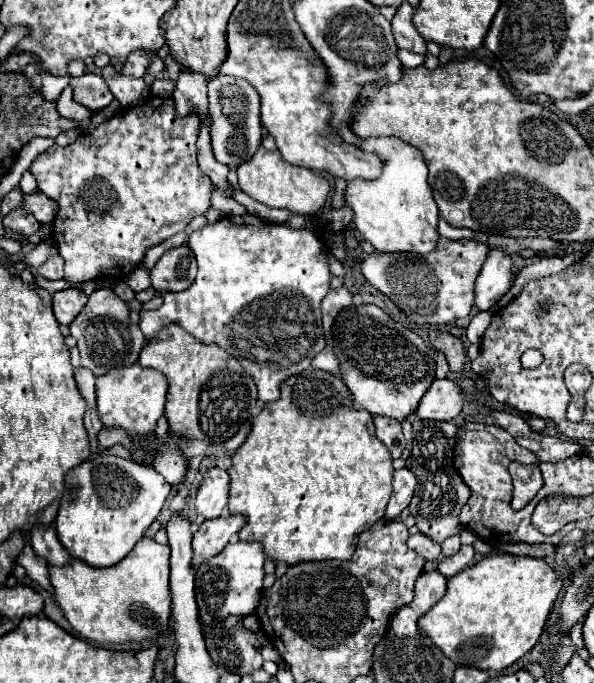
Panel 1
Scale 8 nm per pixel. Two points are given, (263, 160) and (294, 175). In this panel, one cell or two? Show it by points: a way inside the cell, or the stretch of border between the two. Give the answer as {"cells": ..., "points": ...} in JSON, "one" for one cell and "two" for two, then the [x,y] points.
{"cells":"one","points":[[294,174]]}

